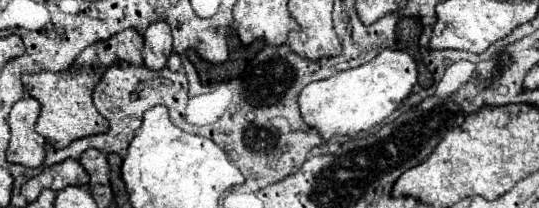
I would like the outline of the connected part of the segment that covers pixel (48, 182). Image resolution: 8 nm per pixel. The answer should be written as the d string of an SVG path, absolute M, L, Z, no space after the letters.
M66 159L62 163L56 163L54 167L44 169L36 179L32 179L30 183L34 183L34 191L42 191L42 189L52 189L52 191L60 191L68 185L88 185L90 177L88 173L82 169L82 165L76 159Z

